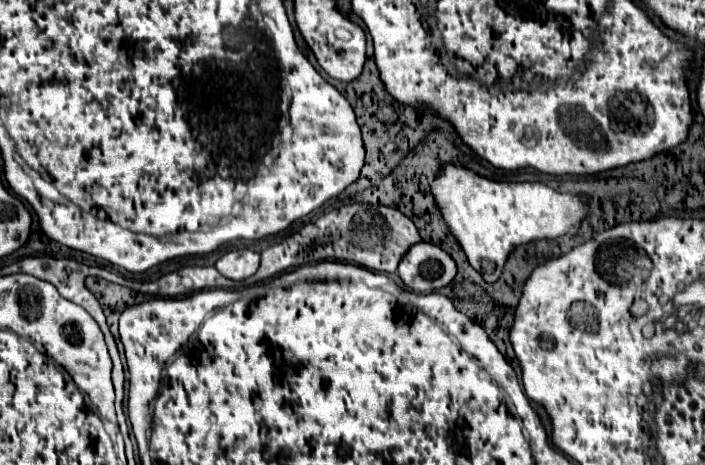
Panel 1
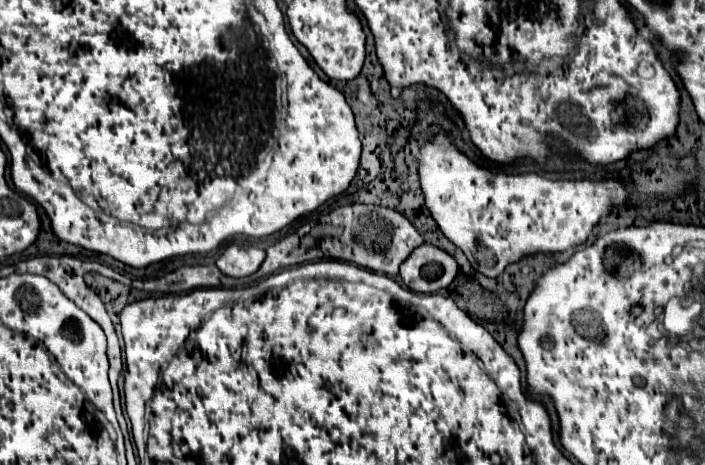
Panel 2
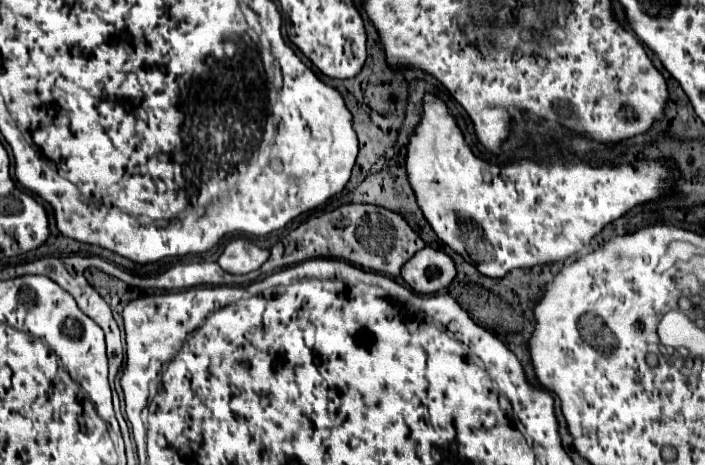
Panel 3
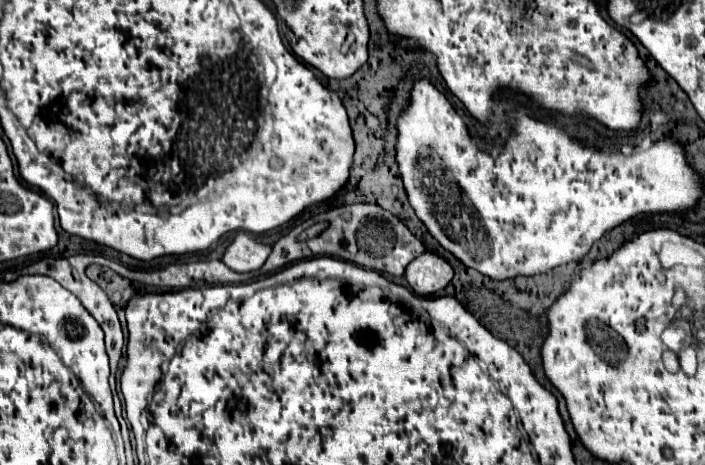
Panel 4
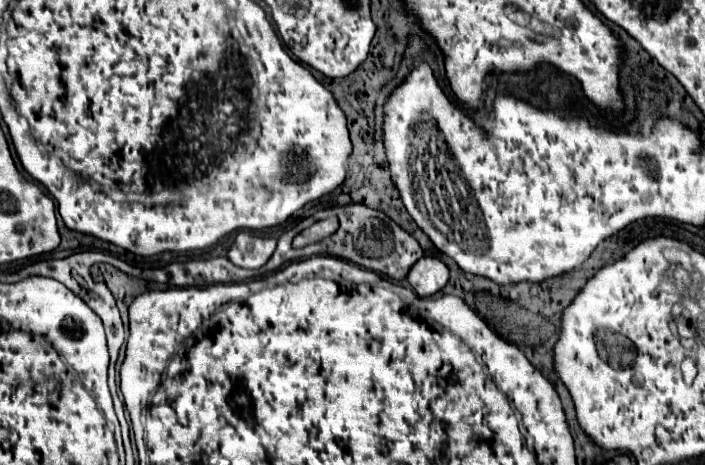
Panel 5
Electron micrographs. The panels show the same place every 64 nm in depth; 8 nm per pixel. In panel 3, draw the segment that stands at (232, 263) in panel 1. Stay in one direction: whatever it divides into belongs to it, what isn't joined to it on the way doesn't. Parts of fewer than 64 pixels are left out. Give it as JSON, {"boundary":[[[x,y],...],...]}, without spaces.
{"boundary":[[[238,238],[224,248],[222,256],[218,258],[218,264],[230,274],[248,274],[258,270],[268,260],[268,256],[270,256],[268,250],[262,250],[256,244]]]}

